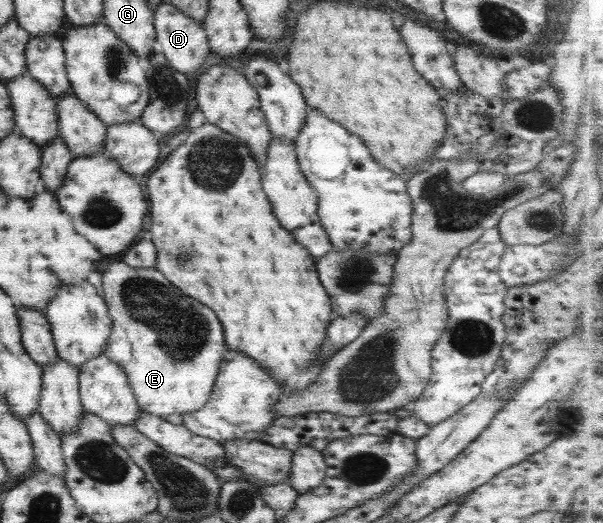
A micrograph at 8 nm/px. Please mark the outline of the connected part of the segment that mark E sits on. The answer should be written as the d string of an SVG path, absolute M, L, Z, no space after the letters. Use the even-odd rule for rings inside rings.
M122 261L113 262L101 273L100 279L103 302L111 319L109 339L102 353L125 373L137 407L159 418L201 409L209 399L225 349L221 324L215 314L197 300L183 296L153 267L132 268Z

